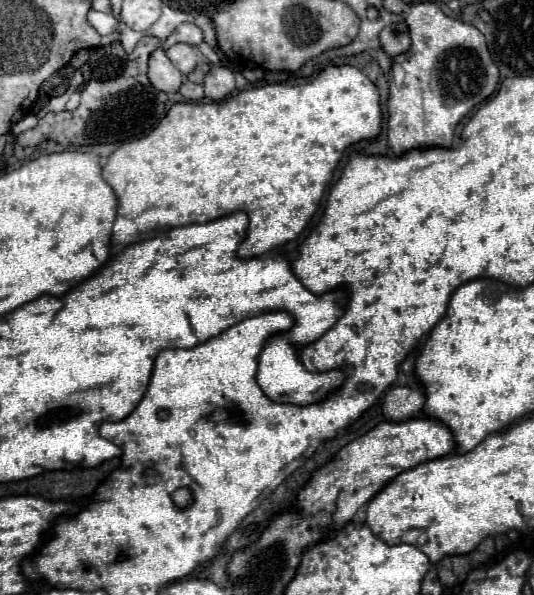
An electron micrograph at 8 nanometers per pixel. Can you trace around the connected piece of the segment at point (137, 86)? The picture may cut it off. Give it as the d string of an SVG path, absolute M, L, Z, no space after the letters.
M142 36L134 52L128 56L128 66L122 76L108 82L88 82L82 90L82 100L76 110L46 114L40 118L36 128L22 132L16 142L20 146L36 146L44 140L54 140L62 146L90 146L124 142L148 134L164 116L164 104L160 106L156 100L156 90L146 78L148 58L156 48L160 48L160 40L156 36Z

